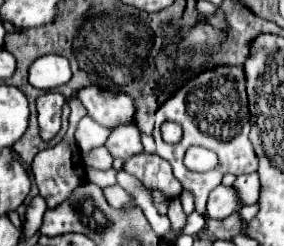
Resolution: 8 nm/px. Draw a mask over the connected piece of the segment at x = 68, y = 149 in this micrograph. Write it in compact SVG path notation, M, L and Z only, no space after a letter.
M78 97L70 99L68 105L70 105L72 113L70 113L70 127L68 127L66 137L64 137L60 143L56 143L54 147L50 147L50 149L46 149L46 151L40 151L40 153L34 157L34 161L32 161L32 173L34 173L34 179L36 179L38 187L40 187L40 191L42 191L40 195L46 199L48 209L54 209L54 207L58 207L60 203L64 203L64 201L72 195L72 191L86 181L86 167L84 167L82 155L80 155L80 149L78 149L78 145L76 145L76 141L74 141L76 125L78 125L78 121L86 115L86 111L84 111L84 105L80 103Z

